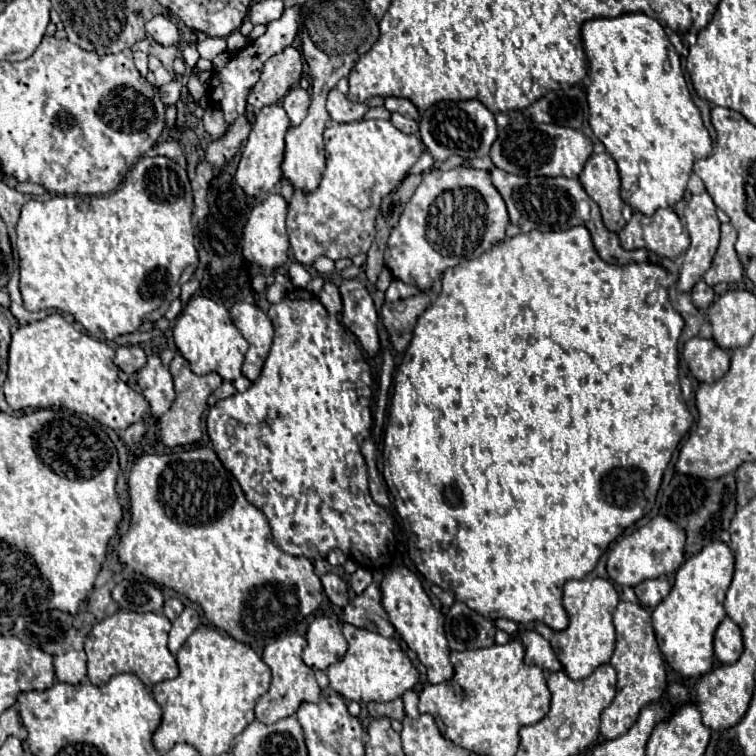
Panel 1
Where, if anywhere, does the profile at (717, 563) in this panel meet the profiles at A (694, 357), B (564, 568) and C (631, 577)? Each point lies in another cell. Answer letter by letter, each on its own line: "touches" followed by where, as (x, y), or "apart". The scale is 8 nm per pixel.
A: apart
B: apart
C: touches (678, 566)

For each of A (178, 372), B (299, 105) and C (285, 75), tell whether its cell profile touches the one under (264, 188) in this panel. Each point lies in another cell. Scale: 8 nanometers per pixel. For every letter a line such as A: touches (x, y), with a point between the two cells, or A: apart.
A: apart
B: touches (286, 114)
C: touches (263, 107)

